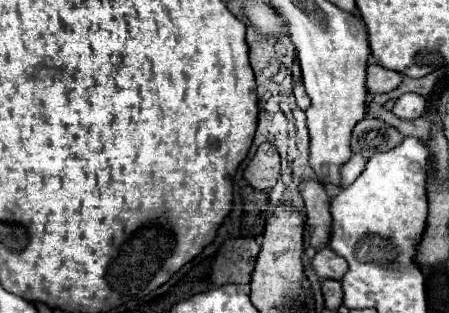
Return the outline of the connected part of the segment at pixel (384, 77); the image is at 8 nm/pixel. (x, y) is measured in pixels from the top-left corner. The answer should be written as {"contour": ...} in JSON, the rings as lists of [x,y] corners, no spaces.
{"contour":[[[370,63],[366,67],[368,93],[388,93],[388,91],[396,89],[400,81],[402,81],[402,75],[398,71],[390,71],[390,69],[384,69],[384,67],[374,65],[374,63]]]}

